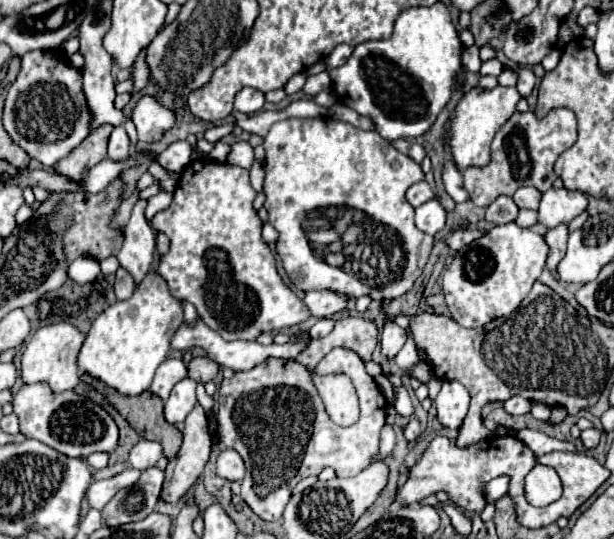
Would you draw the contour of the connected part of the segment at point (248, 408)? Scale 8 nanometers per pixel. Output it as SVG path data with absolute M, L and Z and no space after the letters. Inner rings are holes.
M333 349L329 355L323 357L325 363L319 363L315 371L319 375L327 373L347 373L353 379L353 385L359 395L361 403L361 417L351 427L339 427L331 423L323 401L311 381L309 371L297 363L287 359L267 359L259 363L257 367L249 371L239 371L231 379L223 379L219 389L219 411L217 411L217 423L219 423L219 437L231 439L229 445L243 457L245 461L245 479L241 483L241 497L251 507L255 515L259 515L263 521L279 521L281 513L291 497L291 489L299 479L305 479L309 475L319 475L325 467L333 467L337 475L341 477L353 477L365 467L371 465L373 455L379 447L379 431L385 425L385 411L387 403L381 395L375 379L365 371L363 361L349 349Z

